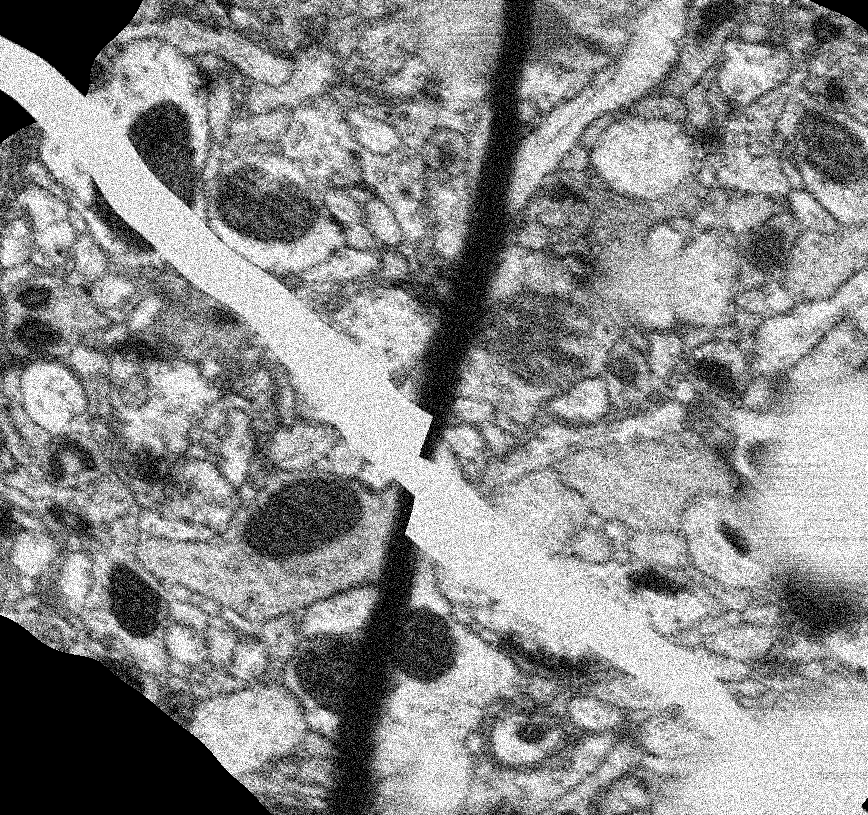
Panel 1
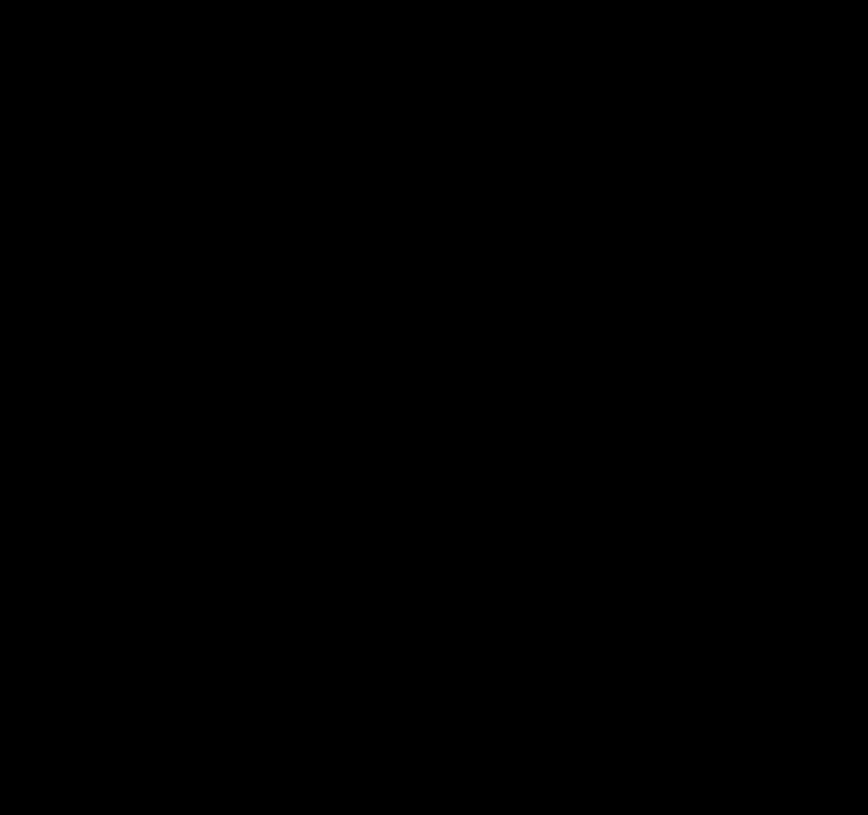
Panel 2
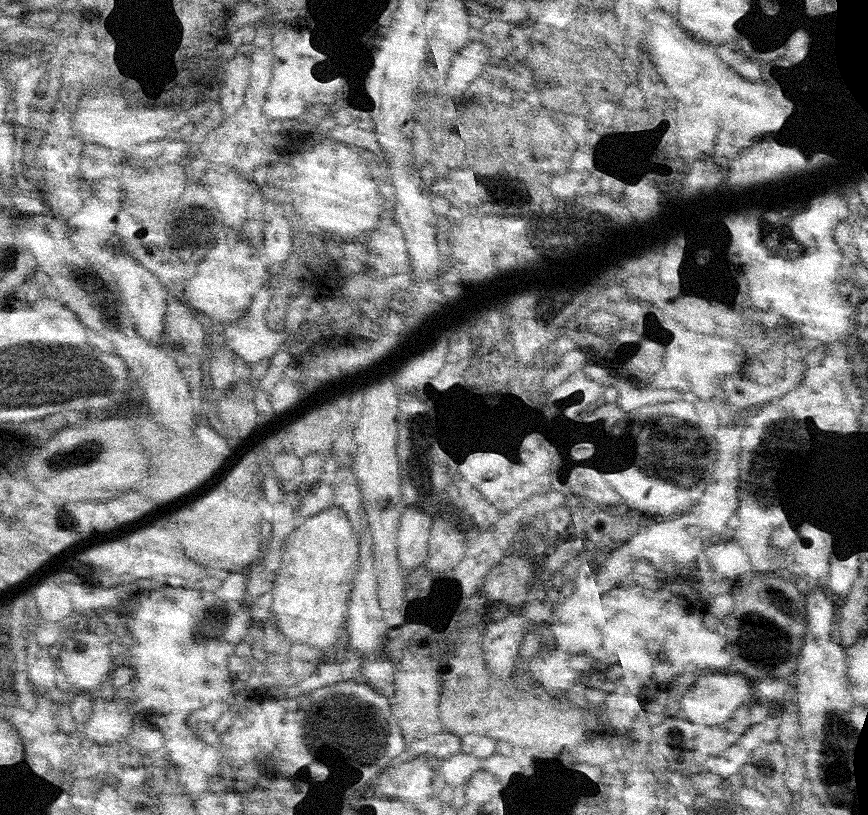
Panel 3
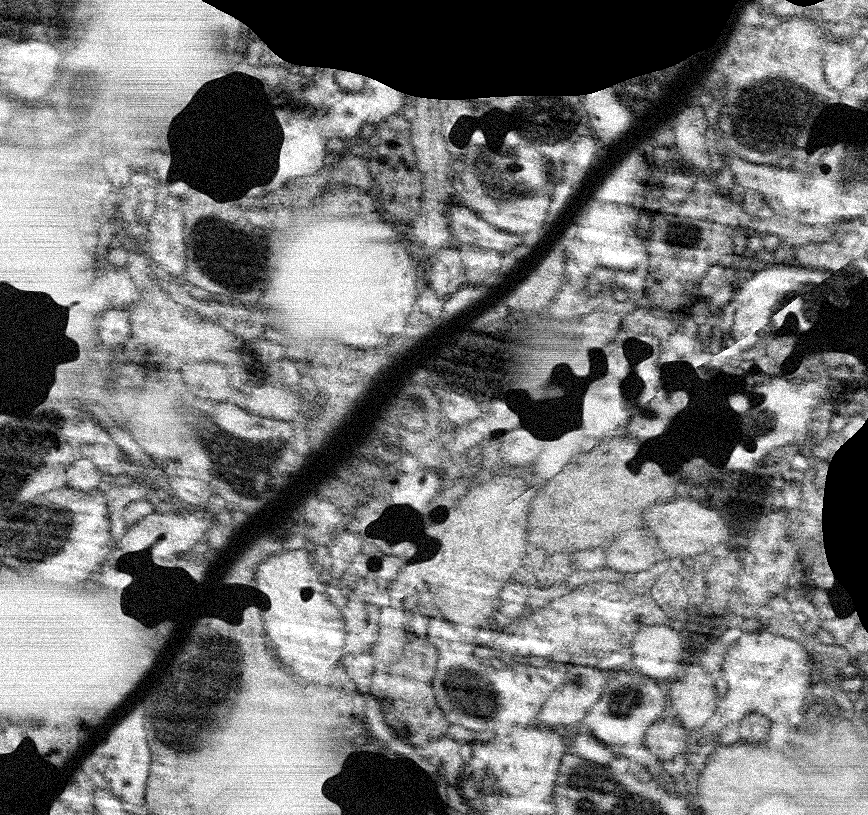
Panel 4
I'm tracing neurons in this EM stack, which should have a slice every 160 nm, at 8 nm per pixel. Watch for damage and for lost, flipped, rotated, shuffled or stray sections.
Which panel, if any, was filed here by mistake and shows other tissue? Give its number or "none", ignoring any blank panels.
none

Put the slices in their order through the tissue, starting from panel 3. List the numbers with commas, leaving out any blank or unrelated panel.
3, 1, 4

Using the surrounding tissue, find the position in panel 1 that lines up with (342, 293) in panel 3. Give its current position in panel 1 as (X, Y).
(584, 231)

